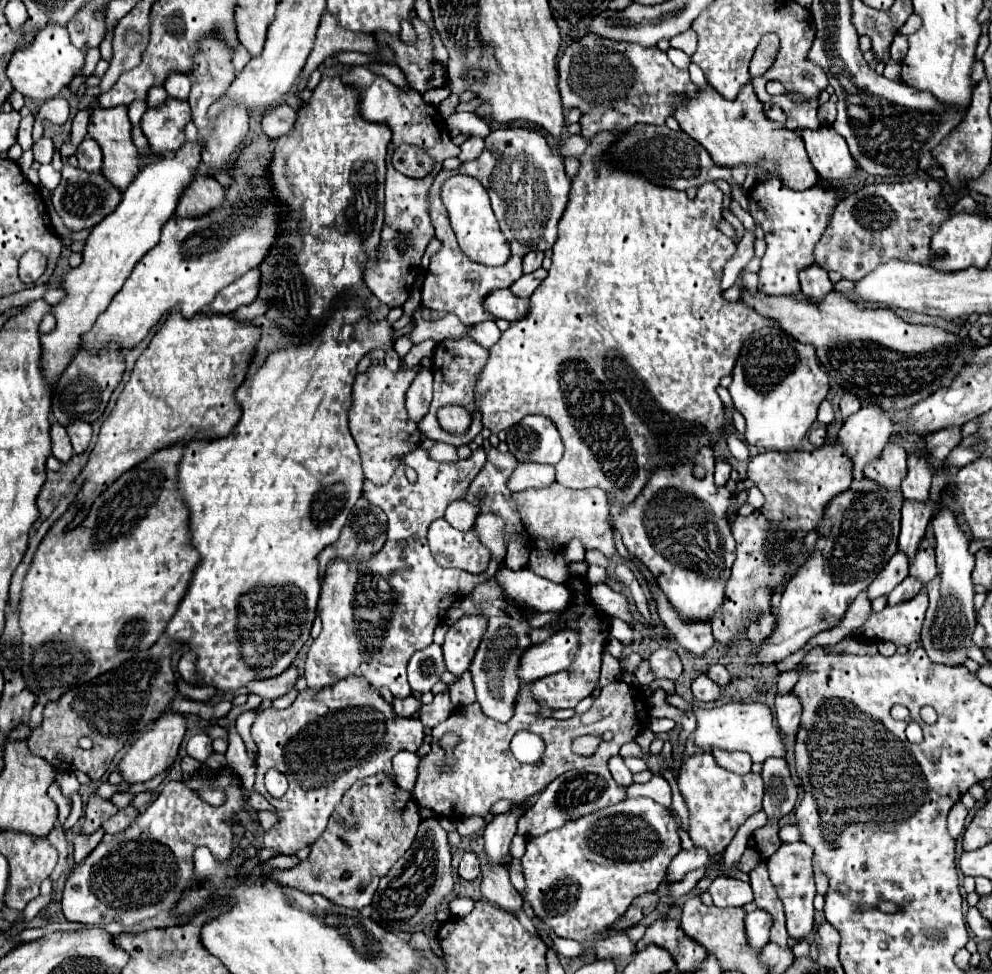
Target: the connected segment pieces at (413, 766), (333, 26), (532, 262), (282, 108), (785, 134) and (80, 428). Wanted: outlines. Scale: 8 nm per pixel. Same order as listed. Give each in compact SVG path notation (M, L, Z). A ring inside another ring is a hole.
M401 750L393 756L393 772L397 776L397 784L403 786L403 790L413 792L419 760L421 758L415 752L407 752L407 750Z
M323 14L319 30L317 30L315 46L313 46L313 50L307 58L307 64L299 76L299 82L295 86L295 96L297 96L297 92L307 88L307 78L311 76L311 72L315 72L325 62L325 58L335 56L337 52L349 52L349 50L373 54L377 50L377 44L371 34L347 32L339 26L339 22L331 14Z
M531 250L523 258L523 272L533 272L533 270L541 268L541 260L543 260L543 252L541 250Z
M279 104L263 116L263 130L271 140L279 140L281 136L287 136L287 132L293 130L295 122L297 122L297 110L293 110L287 104Z
M749 84L741 90L739 98L735 98L735 100L725 100L711 86L707 86L705 90L699 90L699 96L693 98L687 104L687 108L679 108L675 112L675 120L679 122L683 132L687 132L693 140L697 140L703 148L709 150L709 156L713 158L713 162L717 162L717 166L723 166L723 168L743 166L745 170L755 170L757 182L767 180L767 178L779 178L783 182L783 186L787 186L791 190L807 190L819 182L819 176L813 170L809 156L805 152L803 140L799 136L795 136L791 130L785 130L783 124L777 124L777 122L771 122L765 118L763 104L759 104L759 100L757 100L757 96ZM767 160L773 162L773 168L763 166L763 162L767 162Z
M73 422L71 426L67 426L67 434L71 438L73 450L79 454L89 446L91 440L91 424L87 422Z

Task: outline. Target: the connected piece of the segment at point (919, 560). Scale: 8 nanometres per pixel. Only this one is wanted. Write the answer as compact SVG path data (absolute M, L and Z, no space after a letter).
M923 538L919 552L915 554L915 558L909 564L909 576L917 578L923 588L929 586L929 582L933 582L933 578L937 576L937 568L935 568L935 552L929 548L927 538Z

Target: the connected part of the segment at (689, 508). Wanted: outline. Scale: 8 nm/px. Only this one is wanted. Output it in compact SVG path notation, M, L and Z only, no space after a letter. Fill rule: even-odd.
M705 448L705 450L699 450L699 454L693 460L677 466L675 470L653 472L643 492L625 510L617 512L617 506L613 506L609 498L613 528L621 534L625 548L633 556L645 562L645 566L657 578L659 588L671 602L673 610L687 622L711 622L715 612L721 610L723 598L725 598L725 584L729 580L731 566L735 562L735 540L727 526L727 514L731 510L731 494L727 492L727 488L715 488L713 468L715 468L713 450ZM695 466L705 468L703 480L697 480L693 476Z

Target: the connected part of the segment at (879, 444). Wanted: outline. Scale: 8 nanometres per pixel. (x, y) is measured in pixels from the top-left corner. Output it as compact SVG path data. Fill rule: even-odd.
M863 406L857 414L847 418L837 434L837 444L853 460L853 480L863 480L865 466L879 458L889 436L893 422L877 406Z

